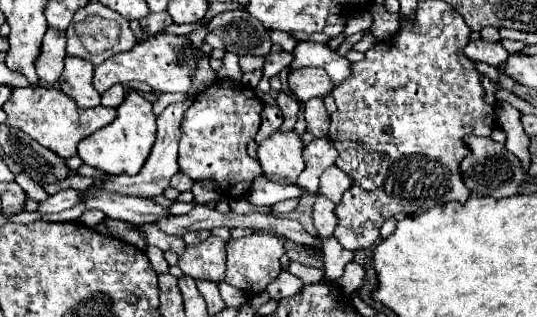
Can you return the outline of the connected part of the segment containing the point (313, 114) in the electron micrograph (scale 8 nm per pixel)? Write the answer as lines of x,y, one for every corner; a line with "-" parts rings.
289,89
289,96
293,98
299,105
306,105
306,123
308,123
308,131
314,135
314,137
326,137
328,133
328,125
330,125
330,117
326,113
326,107
324,107
324,99
310,99
308,103
303,103
296,99
294,94
291,94

